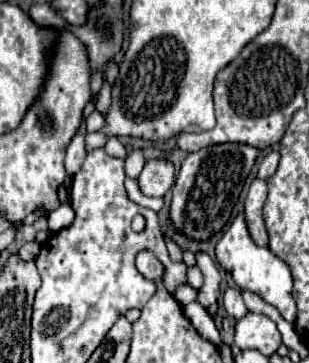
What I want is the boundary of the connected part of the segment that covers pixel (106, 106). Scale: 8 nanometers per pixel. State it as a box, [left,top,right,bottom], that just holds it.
[96,82,112,114]

